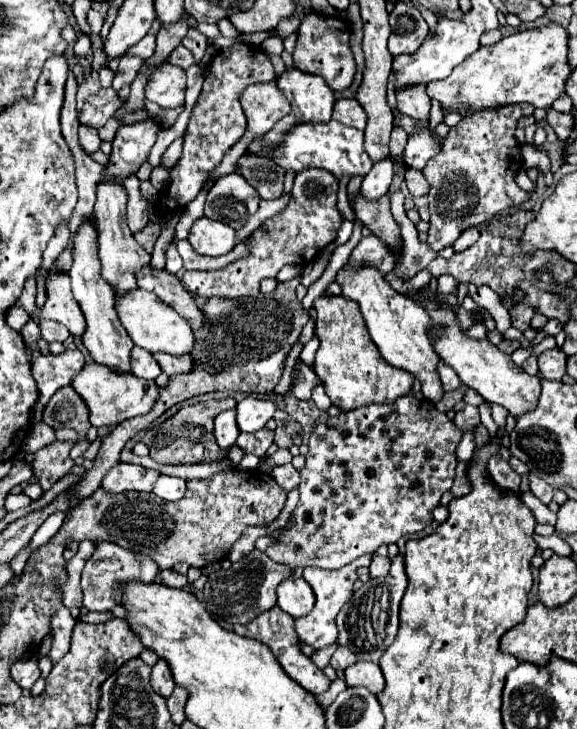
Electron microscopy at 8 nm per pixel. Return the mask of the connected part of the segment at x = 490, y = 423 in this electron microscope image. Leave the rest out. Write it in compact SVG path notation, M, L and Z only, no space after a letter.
M488 403L479 406L479 413L481 423L487 428L490 438L494 439L498 432L498 426L491 417L490 406Z

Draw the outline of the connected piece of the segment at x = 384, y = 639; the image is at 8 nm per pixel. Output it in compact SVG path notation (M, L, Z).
M394 557L394 565L390 569L390 573L386 577L378 577L378 579L368 579L360 589L354 591L350 603L346 603L346 607L342 607L342 611L336 617L338 623L338 645L340 647L348 647L356 659L360 661L372 661L378 663L382 653L390 647L390 643L396 639L398 635L398 609L400 609L400 601L404 597L408 579L404 573L404 557Z

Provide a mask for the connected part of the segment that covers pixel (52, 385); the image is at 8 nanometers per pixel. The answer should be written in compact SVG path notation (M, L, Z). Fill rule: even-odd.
M66 349L60 355L46 355L46 357L38 357L32 365L32 373L34 379L38 383L38 391L40 391L40 401L38 405L34 405L34 421L42 419L42 411L48 403L48 399L64 385L70 385L72 379L84 369L84 355L74 349Z

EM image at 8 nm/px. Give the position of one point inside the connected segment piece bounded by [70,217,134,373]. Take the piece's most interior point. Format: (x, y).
(105, 338)

